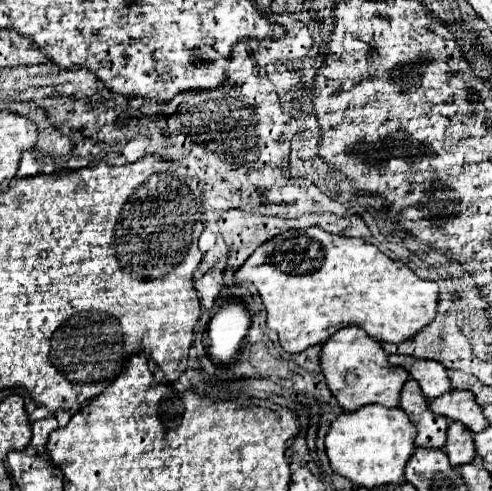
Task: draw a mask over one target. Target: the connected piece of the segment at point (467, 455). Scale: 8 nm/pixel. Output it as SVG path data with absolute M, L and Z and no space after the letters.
M450 421L444 451L446 451L452 467L470 463L476 455L474 441L472 441L472 431L468 431L464 425L460 425L460 421Z

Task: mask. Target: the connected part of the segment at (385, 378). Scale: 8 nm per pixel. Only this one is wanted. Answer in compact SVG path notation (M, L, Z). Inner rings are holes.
M344 327L336 331L328 341L324 341L320 351L320 373L326 377L326 385L332 395L338 399L344 411L356 411L362 405L378 403L384 407L398 407L400 403L400 389L408 381L408 373L402 367L390 365L388 355L382 351L380 343L370 339L358 327ZM354 369L358 373L356 385L346 385L344 375L346 371Z

